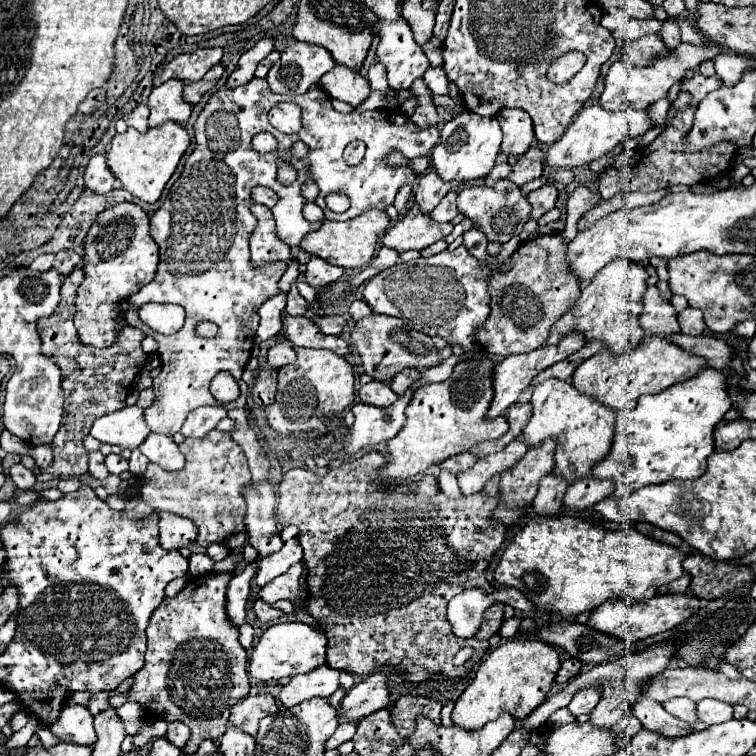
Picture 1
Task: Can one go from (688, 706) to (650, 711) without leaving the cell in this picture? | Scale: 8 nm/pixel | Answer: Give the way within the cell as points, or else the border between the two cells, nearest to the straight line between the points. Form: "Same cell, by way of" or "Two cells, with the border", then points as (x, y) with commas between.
Two cells, with the border (662, 703), (666, 712), (690, 725)

